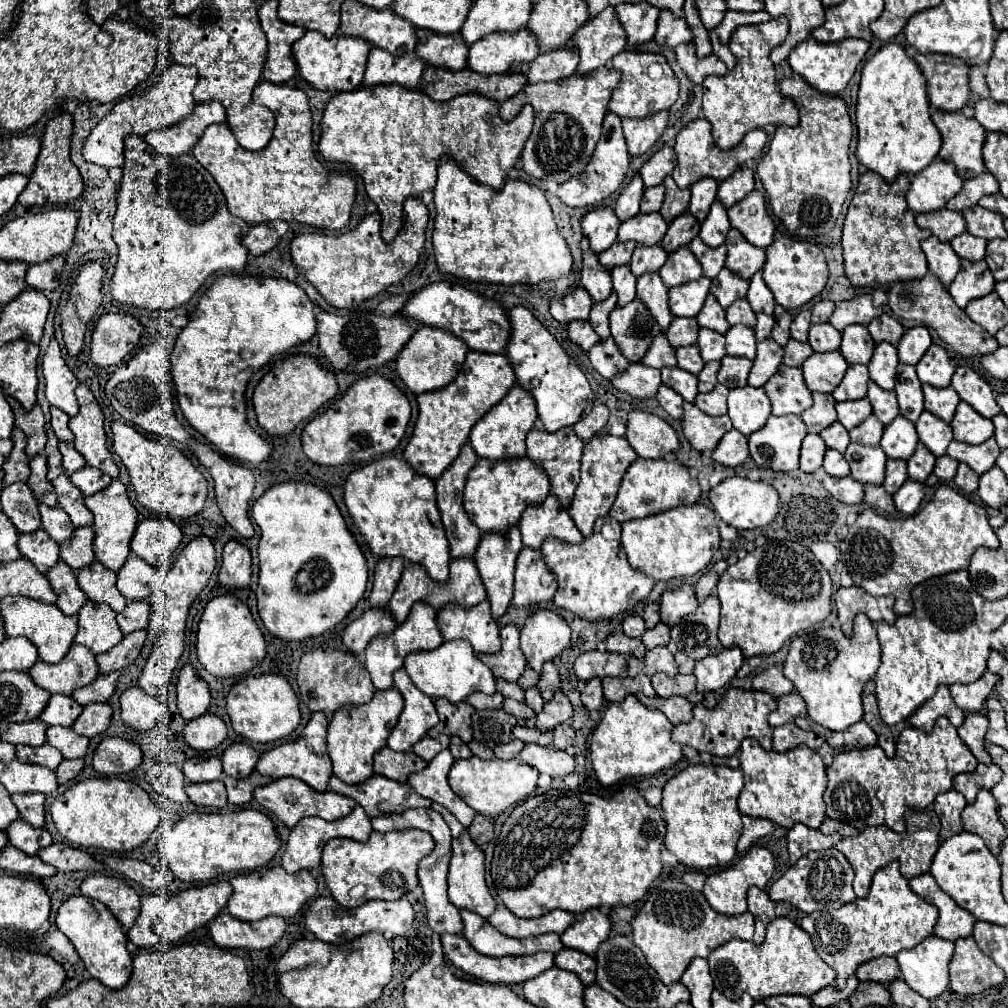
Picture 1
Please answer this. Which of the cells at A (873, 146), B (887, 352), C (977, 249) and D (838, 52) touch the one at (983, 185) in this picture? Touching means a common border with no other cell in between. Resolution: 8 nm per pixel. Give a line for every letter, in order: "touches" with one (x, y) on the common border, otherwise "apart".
A: apart
B: apart
C: apart
D: apart

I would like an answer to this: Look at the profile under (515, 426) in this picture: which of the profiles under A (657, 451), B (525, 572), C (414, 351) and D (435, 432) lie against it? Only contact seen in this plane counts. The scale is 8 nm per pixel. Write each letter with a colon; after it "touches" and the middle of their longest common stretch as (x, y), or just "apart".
A: apart
B: apart
C: apart
D: touches (488, 412)

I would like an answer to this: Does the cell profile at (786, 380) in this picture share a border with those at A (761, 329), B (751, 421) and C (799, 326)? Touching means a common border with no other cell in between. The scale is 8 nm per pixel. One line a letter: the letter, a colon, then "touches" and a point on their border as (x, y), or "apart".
A: apart
B: touches (768, 399)
C: apart

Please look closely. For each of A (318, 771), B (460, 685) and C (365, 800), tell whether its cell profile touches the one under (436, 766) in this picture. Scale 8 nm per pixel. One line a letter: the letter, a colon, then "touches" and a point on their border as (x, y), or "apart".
A: apart
B: apart
C: touches (437, 803)

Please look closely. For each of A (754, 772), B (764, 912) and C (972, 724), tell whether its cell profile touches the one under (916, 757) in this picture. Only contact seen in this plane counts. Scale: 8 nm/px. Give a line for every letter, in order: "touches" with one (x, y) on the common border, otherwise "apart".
A: touches (824, 792)
B: apart
C: touches (967, 746)

